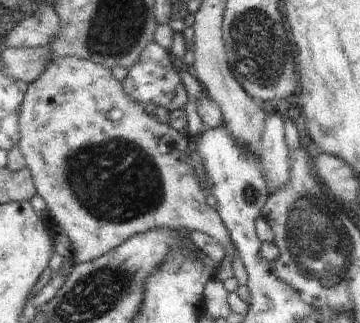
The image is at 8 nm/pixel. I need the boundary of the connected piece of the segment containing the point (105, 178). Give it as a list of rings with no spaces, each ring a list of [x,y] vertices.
[[[60,57],[48,62],[38,78],[32,83],[28,83],[27,86],[28,89],[21,107],[21,114],[19,115],[19,144],[17,147],[23,153],[26,167],[32,174],[36,193],[46,201],[47,210],[45,216],[48,221],[48,228],[50,232],[53,231],[52,228],[54,227],[64,230],[64,234],[66,234],[72,245],[73,263],[75,265],[91,262],[101,255],[107,254],[110,250],[117,248],[128,238],[153,229],[187,229],[189,232],[199,231],[200,233],[205,233],[224,247],[224,252],[227,256],[234,257],[233,242],[216,208],[208,206],[205,202],[207,195],[203,188],[200,187],[200,178],[195,174],[191,164],[192,144],[190,138],[173,130],[167,123],[159,122],[150,113],[149,107],[143,106],[140,102],[132,101],[124,93],[123,85],[114,78],[110,69],[77,57]]]

